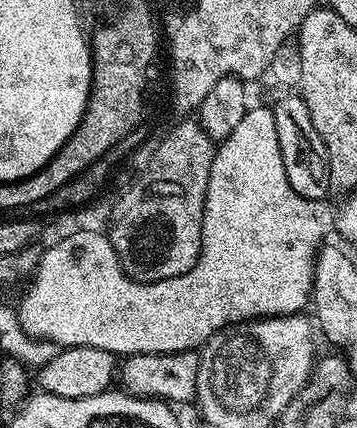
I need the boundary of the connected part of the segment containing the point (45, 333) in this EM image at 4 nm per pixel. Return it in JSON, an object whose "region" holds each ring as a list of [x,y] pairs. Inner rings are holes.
{"region":[[[257,105],[250,106],[247,114],[243,117],[243,121],[239,121],[237,128],[232,131],[231,137],[220,140],[219,146],[214,150],[213,161],[211,163],[211,177],[209,178],[209,184],[207,185],[207,197],[205,198],[205,216],[203,217],[203,229],[201,230],[201,252],[199,257],[195,261],[195,265],[187,272],[183,273],[179,277],[171,277],[170,279],[164,279],[163,281],[155,281],[154,283],[140,283],[135,281],[131,276],[126,275],[125,270],[119,265],[119,257],[115,253],[115,249],[111,245],[108,234],[102,233],[101,235],[97,231],[77,231],[74,235],[69,235],[66,239],[58,241],[54,247],[45,247],[37,270],[33,272],[31,276],[31,282],[29,288],[25,291],[25,296],[21,299],[21,308],[16,308],[16,314],[18,321],[22,323],[22,329],[24,329],[28,336],[33,336],[34,339],[52,340],[58,348],[62,347],[94,347],[95,349],[107,349],[112,355],[118,357],[128,357],[131,355],[170,355],[172,351],[192,351],[200,348],[203,344],[209,340],[217,332],[222,331],[225,327],[232,327],[234,323],[245,323],[248,319],[273,319],[277,315],[296,315],[304,312],[306,308],[310,306],[311,296],[313,294],[313,262],[317,259],[317,253],[323,246],[323,240],[321,238],[325,235],[325,227],[327,231],[327,223],[321,220],[321,206],[322,204],[315,199],[304,199],[299,197],[299,193],[295,193],[295,189],[291,189],[291,181],[287,181],[287,169],[283,169],[283,153],[279,153],[279,133],[275,133],[275,117],[273,116],[272,106],[266,105],[266,107],[257,107]]]}

